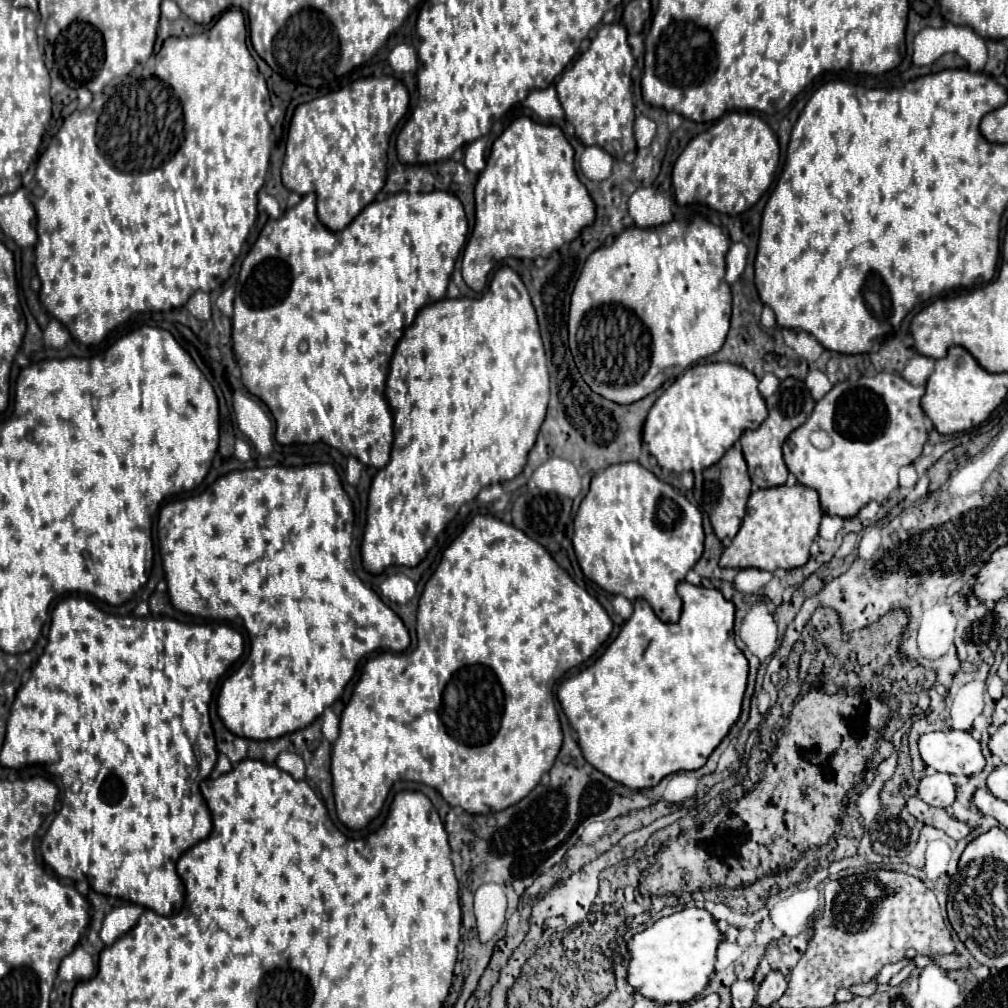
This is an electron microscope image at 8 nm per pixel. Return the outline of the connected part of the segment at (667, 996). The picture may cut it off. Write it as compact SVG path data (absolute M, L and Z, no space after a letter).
M685 908L671 916L659 918L655 924L637 932L629 942L627 984L633 990L659 1004L683 1004L703 992L711 974L715 972L717 946L721 932L709 912L701 908Z

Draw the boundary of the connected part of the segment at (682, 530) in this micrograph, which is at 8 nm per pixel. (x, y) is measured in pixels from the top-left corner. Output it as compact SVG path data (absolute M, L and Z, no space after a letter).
M621 462L621 464L607 466L605 470L597 472L597 474L591 478L591 488L589 488L587 496L583 498L583 502L581 502L581 506L579 506L579 510L577 510L577 514L575 514L574 517L574 533L571 540L577 562L581 570L583 570L583 574L585 574L589 580L593 580L595 584L599 584L603 590L607 590L607 592L611 592L611 594L623 594L623 596L629 598L631 602L633 602L635 598L645 598L645 600L651 604L653 612L655 612L663 622L677 622L679 616L681 616L681 598L679 598L675 586L677 586L677 582L681 582L681 580L685 578L685 574L695 566L695 562L703 555L703 538L705 538L705 534L703 534L702 523L703 515L699 508L691 504L691 502L689 502L681 492L677 492L671 484L659 480L653 472L649 472L647 468L643 468L643 466L637 464L637 462Z

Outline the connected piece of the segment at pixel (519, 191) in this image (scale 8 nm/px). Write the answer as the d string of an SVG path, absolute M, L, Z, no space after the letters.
M519 116L493 142L487 166L479 174L479 180L475 184L475 226L463 250L463 280L469 288L479 292L483 290L487 274L493 270L497 260L503 260L507 256L529 260L535 260L537 256L547 258L563 244L575 240L585 226L593 224L593 220L595 204L575 174L573 148L565 140L561 128L553 124L539 124L527 116Z

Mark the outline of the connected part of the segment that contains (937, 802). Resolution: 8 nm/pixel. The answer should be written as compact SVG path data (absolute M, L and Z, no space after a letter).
M927 774L919 780L917 796L929 806L949 808L955 800L955 784L951 782L949 774Z

